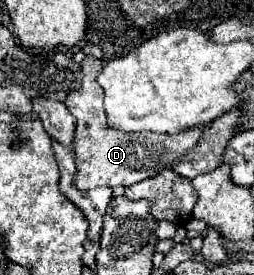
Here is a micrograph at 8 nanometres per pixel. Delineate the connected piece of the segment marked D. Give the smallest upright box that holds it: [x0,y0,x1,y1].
[65,55,207,191]

